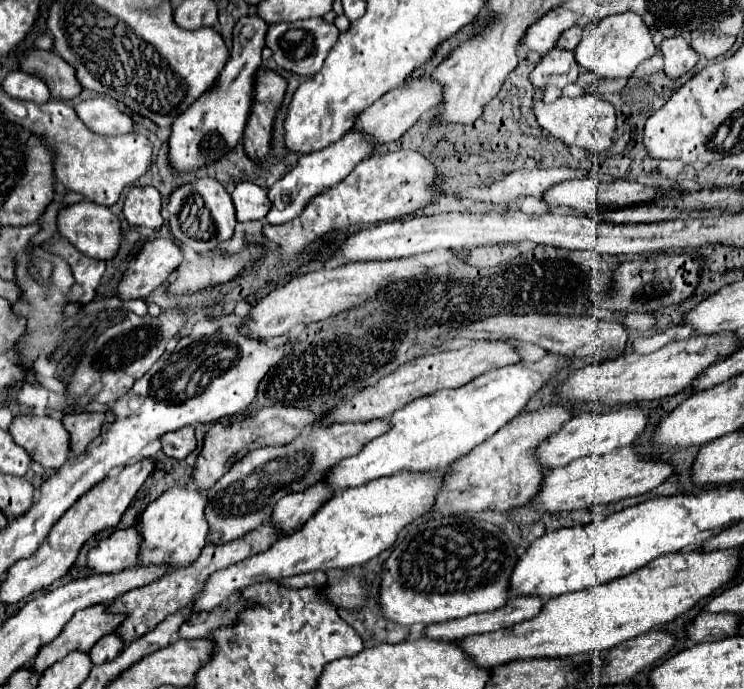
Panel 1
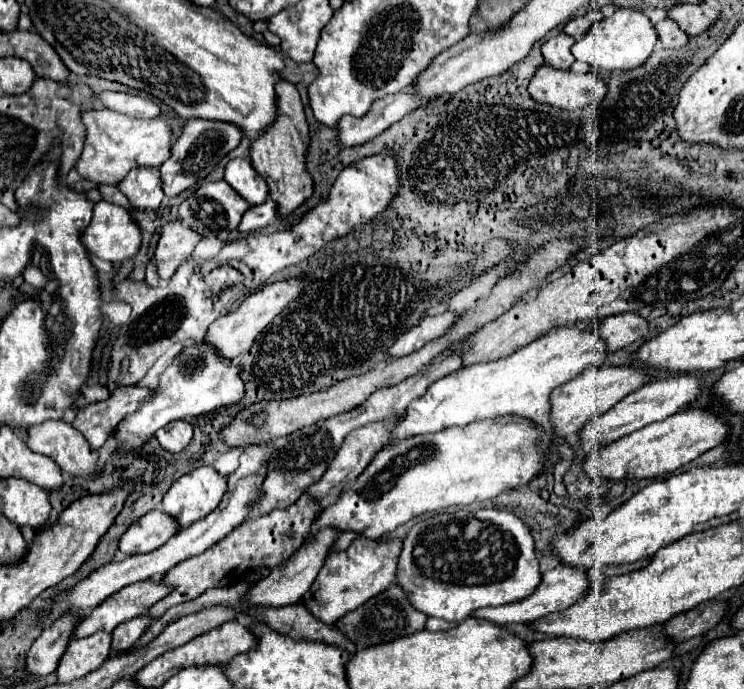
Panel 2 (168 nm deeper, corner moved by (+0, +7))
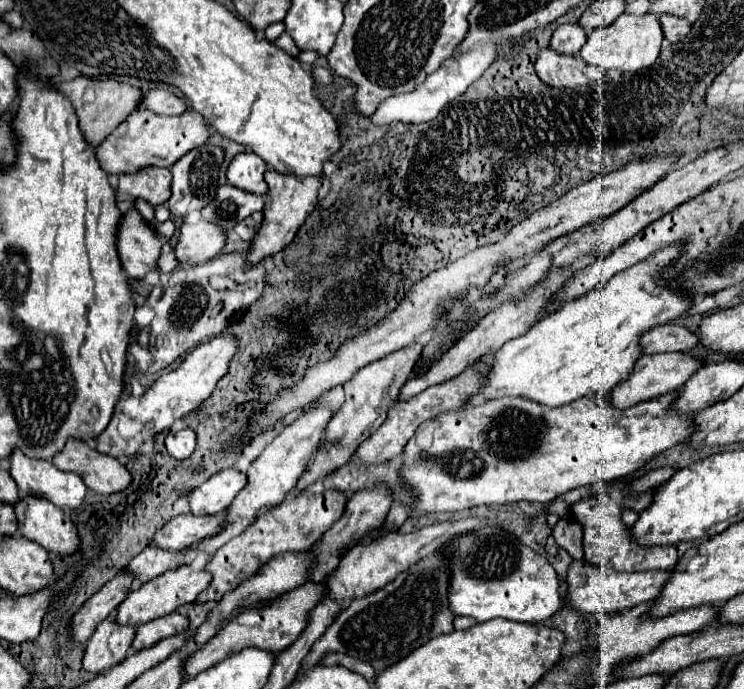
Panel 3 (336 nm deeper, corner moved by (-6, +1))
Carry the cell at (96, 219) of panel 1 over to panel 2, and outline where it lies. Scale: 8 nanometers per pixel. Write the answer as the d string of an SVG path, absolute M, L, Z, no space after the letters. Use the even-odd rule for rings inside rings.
M109 201L95 203L91 225L81 235L87 249L111 263L133 259L141 247L141 231L131 215Z

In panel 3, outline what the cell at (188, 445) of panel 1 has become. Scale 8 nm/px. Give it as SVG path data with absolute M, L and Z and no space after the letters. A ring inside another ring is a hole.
M183 429L177 433L169 433L165 439L165 447L171 457L175 459L187 459L195 449L195 431Z

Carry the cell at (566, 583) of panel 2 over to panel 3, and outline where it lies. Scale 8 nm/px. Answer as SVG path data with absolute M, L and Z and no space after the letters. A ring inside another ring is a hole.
M573 561L567 571L567 603L573 611L611 615L621 613L623 609L633 609L639 603L647 603L659 595L659 589L665 585L669 573L649 571L649 573L619 573L615 569L599 569L587 561Z

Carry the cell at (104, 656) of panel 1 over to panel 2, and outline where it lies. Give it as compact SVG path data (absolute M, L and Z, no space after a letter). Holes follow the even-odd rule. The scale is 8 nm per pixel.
M141 615L137 619L131 619L129 623L121 623L113 631L113 651L125 651L131 649L139 637L145 633L145 629L151 625L151 615Z

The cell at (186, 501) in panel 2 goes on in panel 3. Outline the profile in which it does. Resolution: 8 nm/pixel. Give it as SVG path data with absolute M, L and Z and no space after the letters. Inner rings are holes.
M221 469L203 485L189 493L193 515L215 515L225 511L237 493L247 485L247 477L237 469Z

